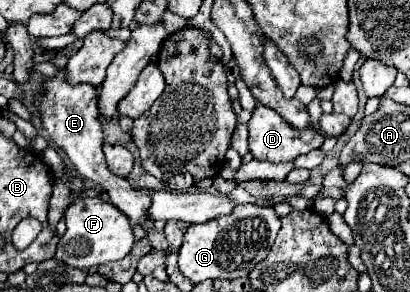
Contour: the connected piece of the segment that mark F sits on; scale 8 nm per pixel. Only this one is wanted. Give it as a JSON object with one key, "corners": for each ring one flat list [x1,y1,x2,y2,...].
{"corners":[[99,197,77,199,67,209,65,221,67,221,67,231,57,245,55,257,77,269,89,269,109,261,119,261,131,251,135,243,129,219,113,203,105,203]]}

